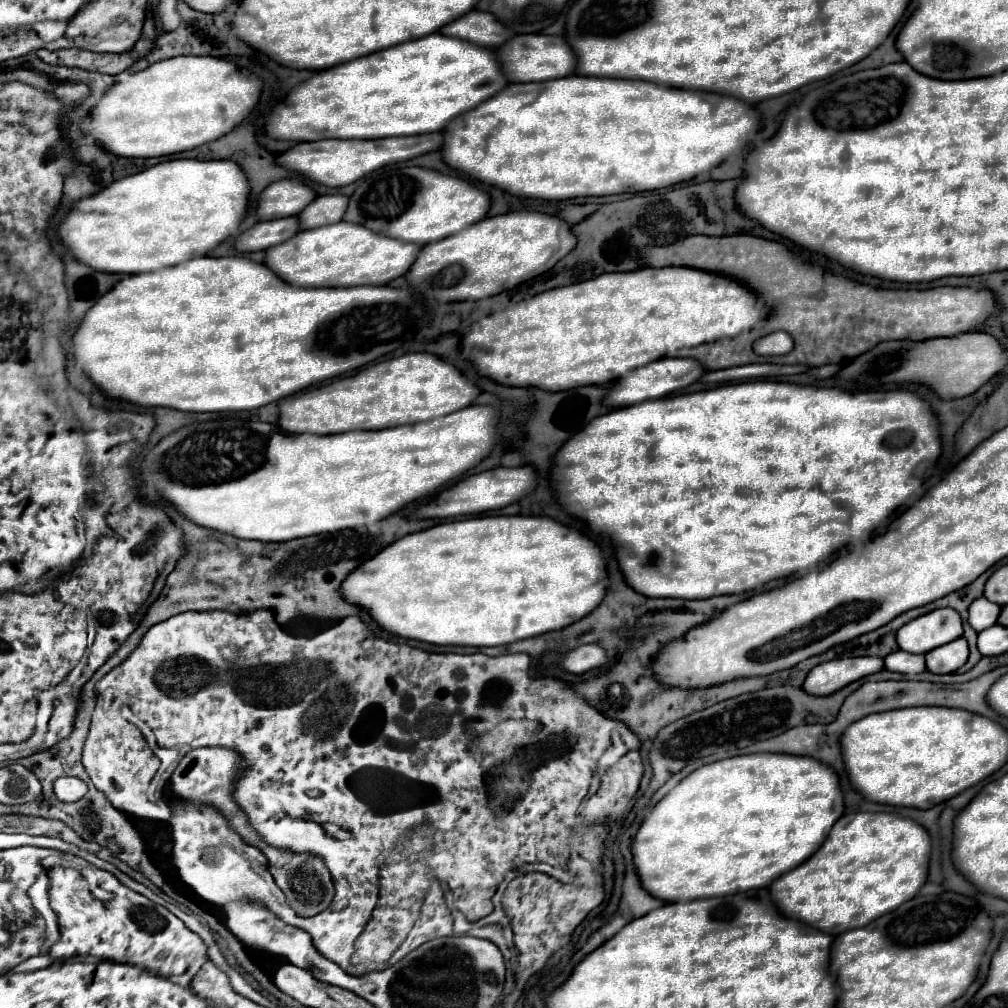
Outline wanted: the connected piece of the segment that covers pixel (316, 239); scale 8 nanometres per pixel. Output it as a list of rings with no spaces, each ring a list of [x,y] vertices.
[[[334,223],[318,229],[300,231],[292,241],[266,251],[266,265],[284,281],[308,287],[352,287],[352,285],[386,285],[408,273],[418,259],[422,245],[396,241],[372,233],[368,227],[354,223]]]

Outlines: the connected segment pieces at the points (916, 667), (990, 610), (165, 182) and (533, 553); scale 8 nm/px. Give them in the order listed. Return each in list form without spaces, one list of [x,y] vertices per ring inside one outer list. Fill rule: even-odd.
[[[894,651],[894,653],[890,653],[890,655],[884,659],[884,663],[886,663],[886,669],[888,669],[888,671],[906,673],[906,675],[914,675],[914,673],[926,671],[924,655],[914,655],[914,653],[904,653],[904,651]]]
[[[980,597],[980,599],[976,599],[970,605],[970,617],[968,617],[968,621],[974,627],[974,631],[980,633],[980,631],[996,625],[998,615],[1000,615],[1000,605],[988,601],[986,597]]]
[[[174,159],[174,161],[166,161],[166,163],[158,163],[142,173],[136,173],[136,175],[130,175],[130,177],[124,177],[120,181],[114,181],[112,185],[108,185],[106,189],[102,189],[100,193],[96,193],[96,197],[86,197],[82,201],[78,201],[74,205],[74,209],[68,213],[66,221],[62,223],[60,227],[60,237],[62,241],[70,247],[72,255],[90,265],[92,269],[96,271],[106,271],[106,273],[146,273],[146,271],[158,271],[158,269],[164,269],[164,267],[172,267],[172,265],[178,265],[178,263],[184,263],[184,261],[190,261],[194,257],[204,257],[208,251],[212,251],[214,247],[218,247],[226,237],[234,235],[246,215],[250,207],[250,181],[248,181],[248,175],[244,173],[244,169],[230,161],[230,159],[220,159],[220,161],[194,161],[194,159]]]
[[[498,515],[498,517],[472,517],[464,521],[450,521],[450,523],[440,523],[436,527],[410,533],[398,541],[394,541],[390,547],[382,549],[372,561],[366,561],[366,565],[360,565],[360,569],[354,569],[344,581],[344,597],[350,601],[356,601],[358,605],[366,607],[370,615],[378,621],[382,629],[388,633],[406,637],[406,639],[416,639],[416,641],[426,641],[434,645],[470,645],[470,647],[496,647],[496,645],[508,645],[520,639],[536,637],[548,631],[558,631],[564,629],[588,613],[596,609],[606,597],[608,589],[608,571],[606,571],[606,555],[602,547],[580,533],[574,527],[562,525],[552,517],[524,517],[524,515]]]

